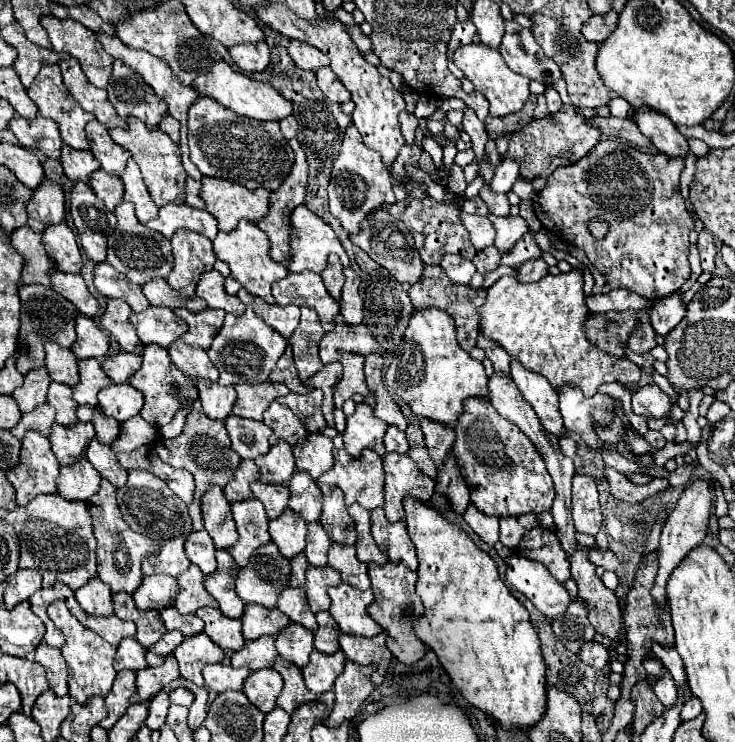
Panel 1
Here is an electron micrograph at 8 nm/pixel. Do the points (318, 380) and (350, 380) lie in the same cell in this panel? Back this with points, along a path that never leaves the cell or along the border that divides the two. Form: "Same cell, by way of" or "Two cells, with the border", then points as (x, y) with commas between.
Two cells, with the border (336, 408), (334, 404), (333, 395), (335, 385), (337, 385), (337, 383), (341, 380), (342, 365), (340, 361)

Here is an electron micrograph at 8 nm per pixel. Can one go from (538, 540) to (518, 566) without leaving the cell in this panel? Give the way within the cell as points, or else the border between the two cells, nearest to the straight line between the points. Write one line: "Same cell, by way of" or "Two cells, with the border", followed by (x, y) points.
Two cells, with the border (516, 554), (525, 557), (525, 559), (542, 563), (549, 570), (550, 576), (553, 576), (554, 580), (563, 584)

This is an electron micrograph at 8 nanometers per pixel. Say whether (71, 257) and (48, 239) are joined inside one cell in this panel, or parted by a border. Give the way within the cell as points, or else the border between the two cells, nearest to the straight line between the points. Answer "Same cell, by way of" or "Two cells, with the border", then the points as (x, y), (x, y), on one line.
Same cell, by way of (68, 248)

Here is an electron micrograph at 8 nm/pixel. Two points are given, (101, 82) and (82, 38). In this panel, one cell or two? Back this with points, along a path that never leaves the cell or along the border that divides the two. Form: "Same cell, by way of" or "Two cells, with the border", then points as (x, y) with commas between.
Same cell, by way of (89, 70)

